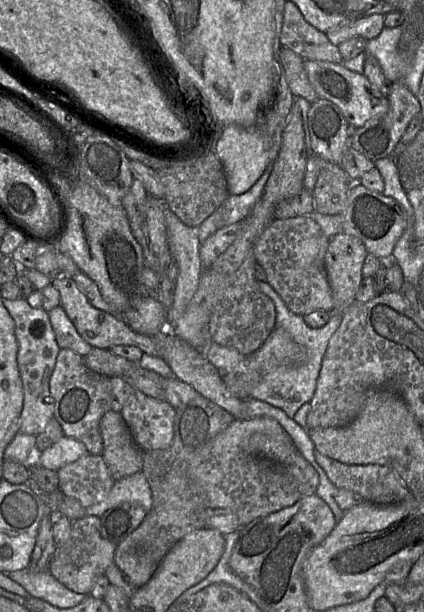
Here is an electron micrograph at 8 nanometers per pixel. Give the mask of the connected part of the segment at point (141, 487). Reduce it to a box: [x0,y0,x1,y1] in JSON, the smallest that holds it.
[85,471,152,517]

